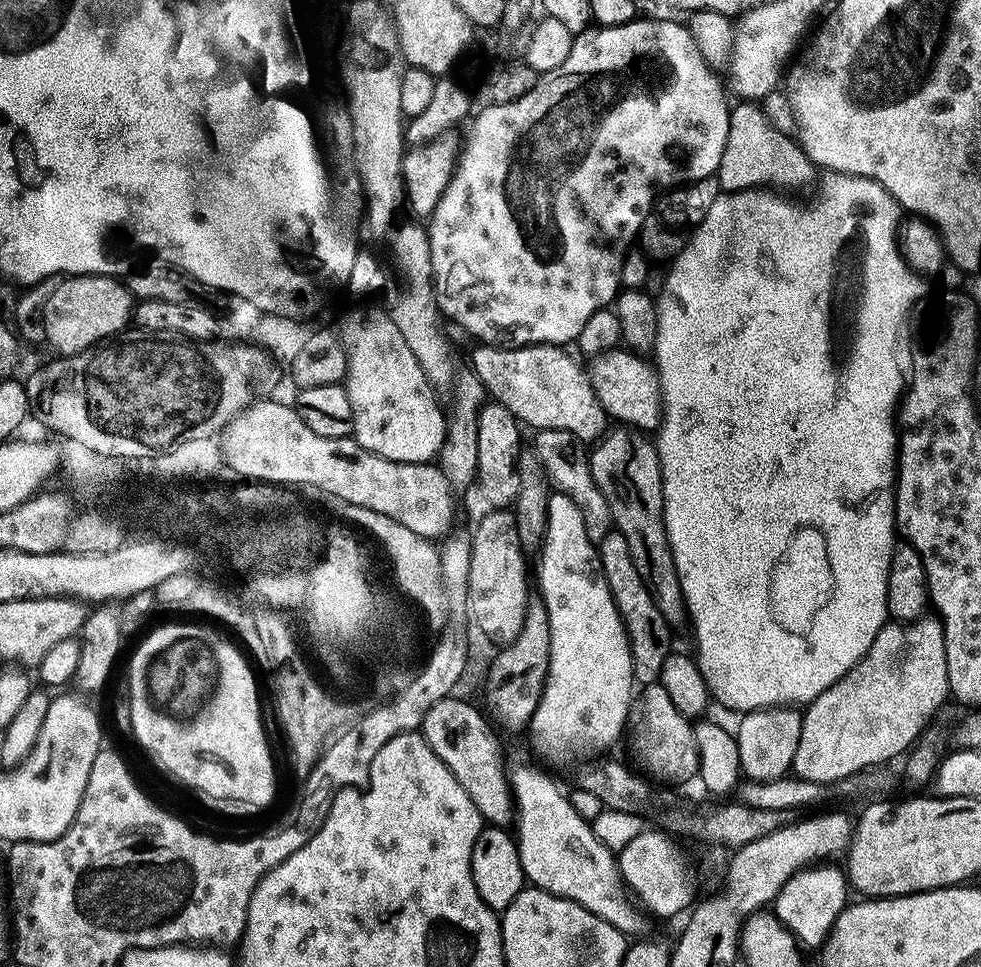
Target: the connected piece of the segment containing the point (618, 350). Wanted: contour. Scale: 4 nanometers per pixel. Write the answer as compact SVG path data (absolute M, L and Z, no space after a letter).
M617 346L610 352L601 352L599 356L591 357L586 371L598 402L613 421L631 426L641 433L652 434L660 427L664 403L660 393L660 378L656 375L655 367L644 360L647 359L643 355Z

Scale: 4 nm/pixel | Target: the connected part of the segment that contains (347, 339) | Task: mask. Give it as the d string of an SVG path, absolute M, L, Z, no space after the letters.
M360 304L357 308L352 308L340 320L340 328L338 327L338 335L344 341L344 349L348 355L348 375L346 377L346 387L350 394L350 402L354 406L354 439L357 444L363 446L366 450L370 450L374 454L378 454L387 460L394 462L402 462L403 464L427 464L435 461L440 455L440 448L444 445L444 433L446 431L446 412L440 409L438 393L432 387L432 383L426 378L426 374L422 372L422 366L418 364L418 358L414 358L413 351L410 346L406 346L406 338L402 338L401 331L398 326L394 326L394 318L389 314L387 307L376 304Z

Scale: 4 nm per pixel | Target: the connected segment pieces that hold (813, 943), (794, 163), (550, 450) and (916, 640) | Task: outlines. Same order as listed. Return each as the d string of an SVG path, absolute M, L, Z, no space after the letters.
M820 862L801 868L778 890L774 901L776 917L796 935L805 949L819 949L831 932L835 919L849 903L850 885L845 869L835 868L835 863Z
M740 102L737 105L737 108L735 105L728 113L730 130L726 134L726 146L722 150L718 173L719 187L724 192L758 188L788 193L795 188L806 187L812 178L815 179L816 168L812 159L800 149L799 143L791 135L782 133L771 125L759 103Z
M542 428L535 433L535 436L534 447L548 475L549 485L555 491L569 496L574 506L582 510L582 522L586 522L586 538L590 538L593 542L606 538L606 534L614 528L610 506L606 506L606 498L598 482L594 482L594 474L588 465L588 452L585 445L566 430Z
M925 614L918 620L885 623L862 659L841 680L834 682L834 686L818 694L818 698L807 705L792 772L801 780L831 786L855 772L887 765L887 760L900 755L903 757L911 749L920 733L933 723L935 716L932 715L949 696L946 646L939 619L935 615Z

